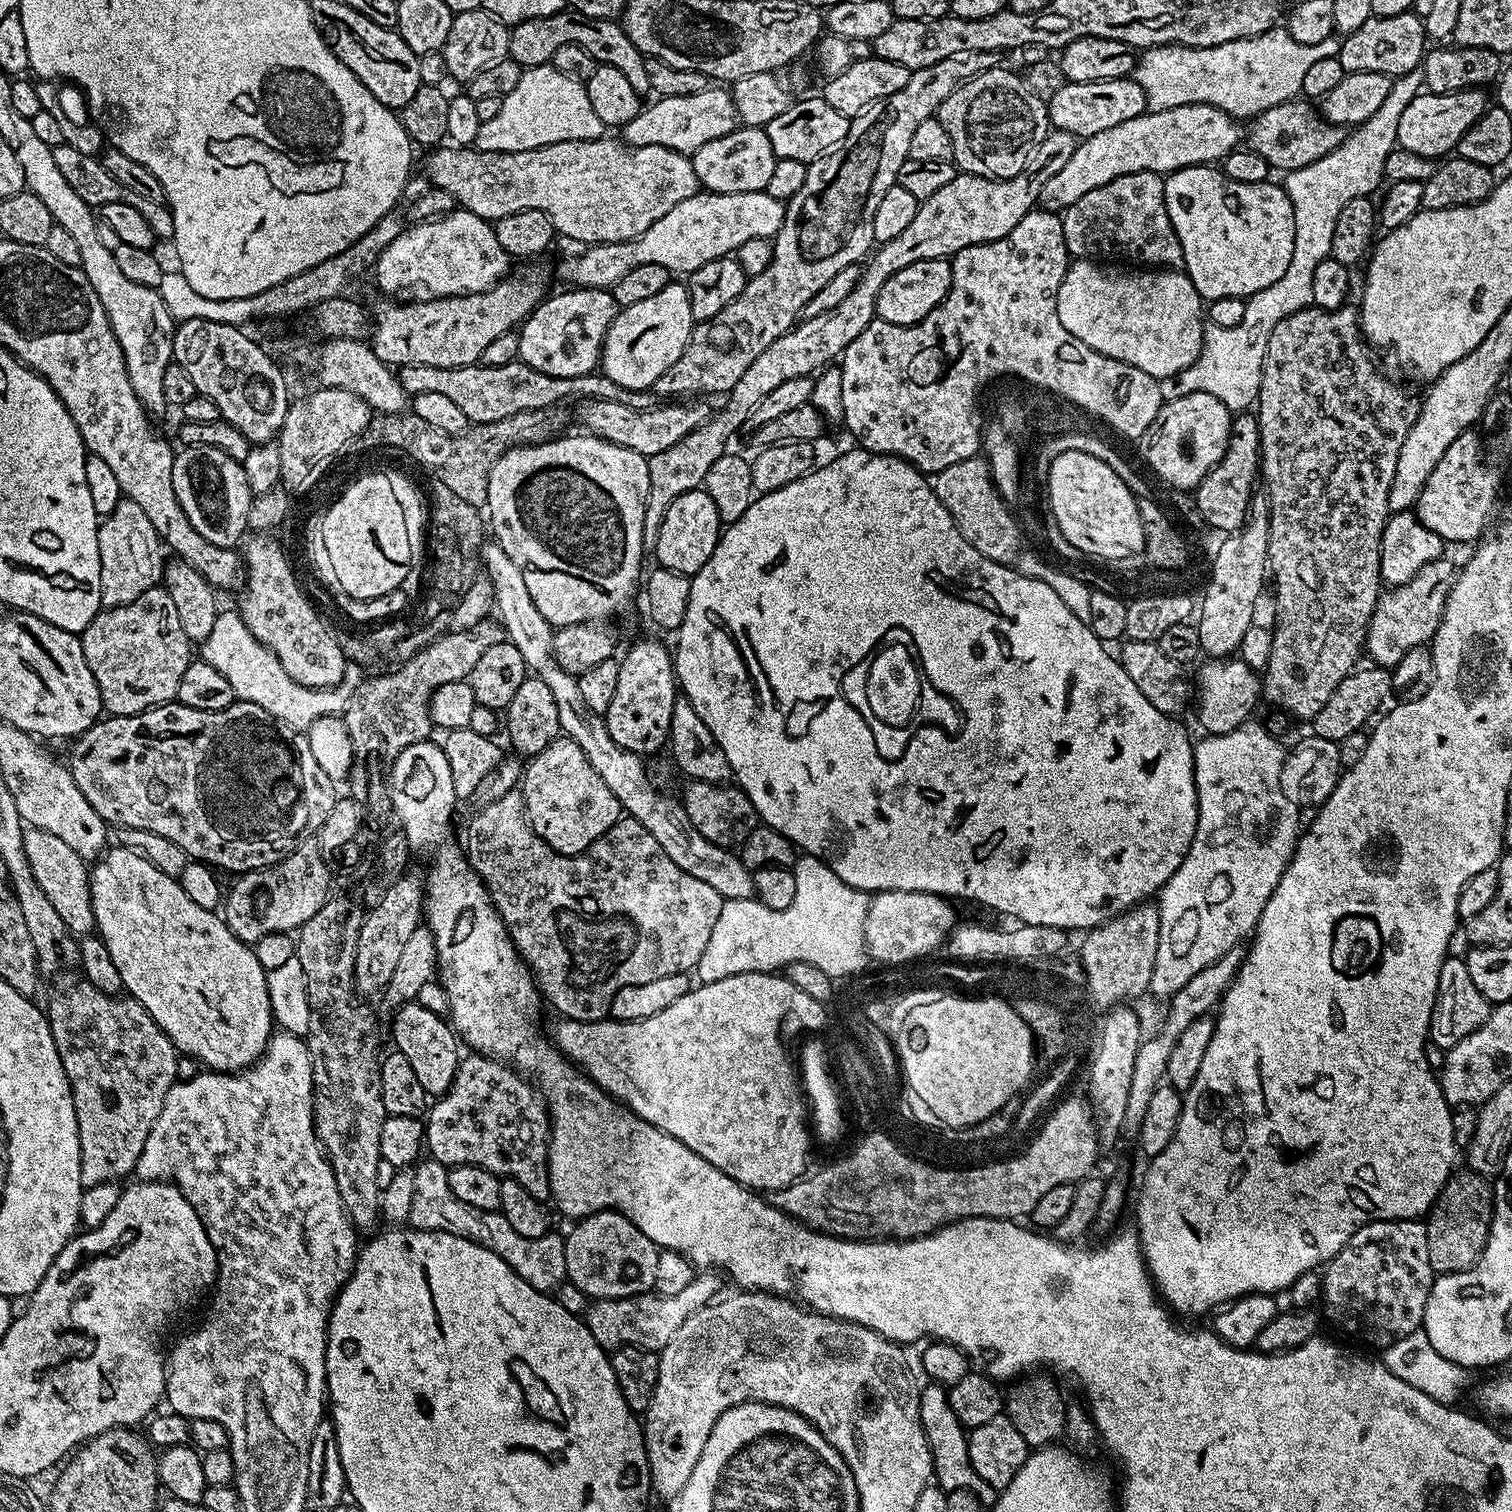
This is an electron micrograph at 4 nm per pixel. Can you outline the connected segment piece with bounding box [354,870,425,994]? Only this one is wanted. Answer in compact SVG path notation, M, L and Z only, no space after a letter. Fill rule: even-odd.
M405 871L403 876L396 879L394 886L386 890L378 906L363 913L359 926L360 933L356 939L358 950L354 954L354 982L356 991L361 994L383 993L385 986L390 982L390 974L394 974L410 934L414 934L414 930L421 927L425 877L412 871Z

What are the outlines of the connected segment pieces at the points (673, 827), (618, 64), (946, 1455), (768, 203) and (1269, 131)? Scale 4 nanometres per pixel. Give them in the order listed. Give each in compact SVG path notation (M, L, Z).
M495 542L485 543L482 552L484 568L488 571L485 572L486 578L492 583L494 608L497 613L500 611L498 620L507 640L518 646L522 658L528 664L529 673L546 682L548 689L554 693L554 706L558 709L561 733L578 742L578 746L582 746L582 754L590 758L590 766L598 770L598 778L602 778L602 782L610 786L621 809L631 819L642 822L642 826L646 826L650 834L654 834L658 846L666 850L668 857L681 870L686 870L686 874L694 874L694 878L707 882L712 889L718 890L718 894L725 900L755 897L753 869L747 868L735 851L702 838L694 822L690 822L690 814L686 814L683 803L677 797L675 800L674 797L656 789L656 784L644 765L647 764L645 757L618 746L618 742L610 738L607 719L601 713L590 710L590 706L586 706L582 693L578 690L577 677L562 670L562 666L558 666L556 661L554 625L542 618L542 610L534 606L534 598L530 598L530 590L522 578L522 570L518 570L518 566L510 562L510 554L506 554L506 550L502 550L502 546Z
M565 10L558 14L550 14L550 18L530 18L530 22L522 22L508 33L508 56L518 62L521 69L537 68L549 63L558 50L558 46L580 44L596 60L597 64L609 64L614 70L626 74L630 86L642 94L652 92L650 77L646 74L646 58L630 42L623 23L606 18L586 18L586 14L578 14Z
M935 1382L926 1386L920 1391L919 1416L931 1447L933 1479L937 1487L943 1489L946 1494L962 1488L973 1490L981 1503L989 1497L995 1497L998 1490L982 1482L969 1464L966 1432L963 1425L957 1422L957 1416L949 1406L947 1389Z
M698 190L686 202L678 202L674 210L662 214L646 234L617 244L594 244L583 249L584 256L572 256L560 268L565 285L577 288L606 288L611 290L630 270L637 266L666 266L673 274L698 270L714 258L731 256L742 242L750 238L772 240L784 221L785 201L770 198L766 191L742 194L718 194Z
M1300 98L1282 102L1278 106L1270 106L1251 121L1252 129L1247 129L1246 144L1262 158L1266 158L1269 169L1284 168L1291 170L1310 166L1310 162L1318 162L1330 150L1334 150L1344 141L1346 132L1341 125L1331 124L1315 107L1312 108Z

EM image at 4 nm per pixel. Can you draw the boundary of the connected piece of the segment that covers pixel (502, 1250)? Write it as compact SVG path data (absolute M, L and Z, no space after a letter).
M424 1158L415 1165L414 1174L414 1202L410 1206L407 1223L413 1228L421 1228L424 1232L445 1232L454 1234L458 1238L466 1238L475 1244L486 1246L506 1266L510 1266L534 1290L555 1293L558 1285L565 1283L568 1271L566 1270L565 1237L559 1236L556 1230L550 1230L542 1238L522 1238L510 1222L499 1212L474 1210L474 1206L466 1206L466 1202L458 1202L450 1190L448 1169L438 1161Z

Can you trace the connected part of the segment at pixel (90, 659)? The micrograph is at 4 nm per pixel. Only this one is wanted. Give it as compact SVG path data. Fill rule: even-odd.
M162 586L146 590L126 606L104 608L97 612L90 626L84 628L80 641L82 654L86 654L86 666L90 666L94 682L98 682L100 702L108 716L133 716L145 712L147 708L155 708L158 704L177 699L182 674L185 674L190 663L190 642L186 638L186 630L182 630L178 610L174 607L170 594Z

